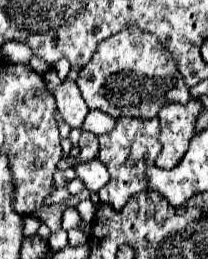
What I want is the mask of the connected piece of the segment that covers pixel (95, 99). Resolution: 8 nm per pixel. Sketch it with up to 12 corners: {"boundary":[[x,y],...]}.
{"boundary":[[139,27],[79,71],[89,109],[153,119],[187,103],[171,51]]}

